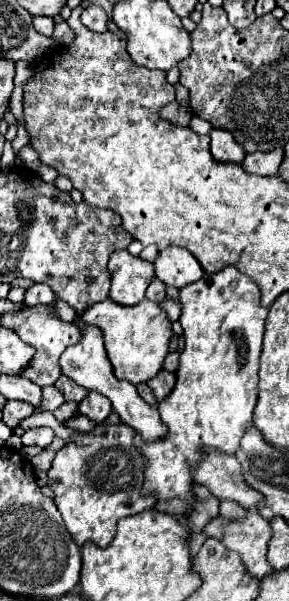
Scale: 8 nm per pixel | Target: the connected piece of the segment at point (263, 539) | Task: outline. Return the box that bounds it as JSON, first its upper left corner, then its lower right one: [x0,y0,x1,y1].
[223,510,273,578]

